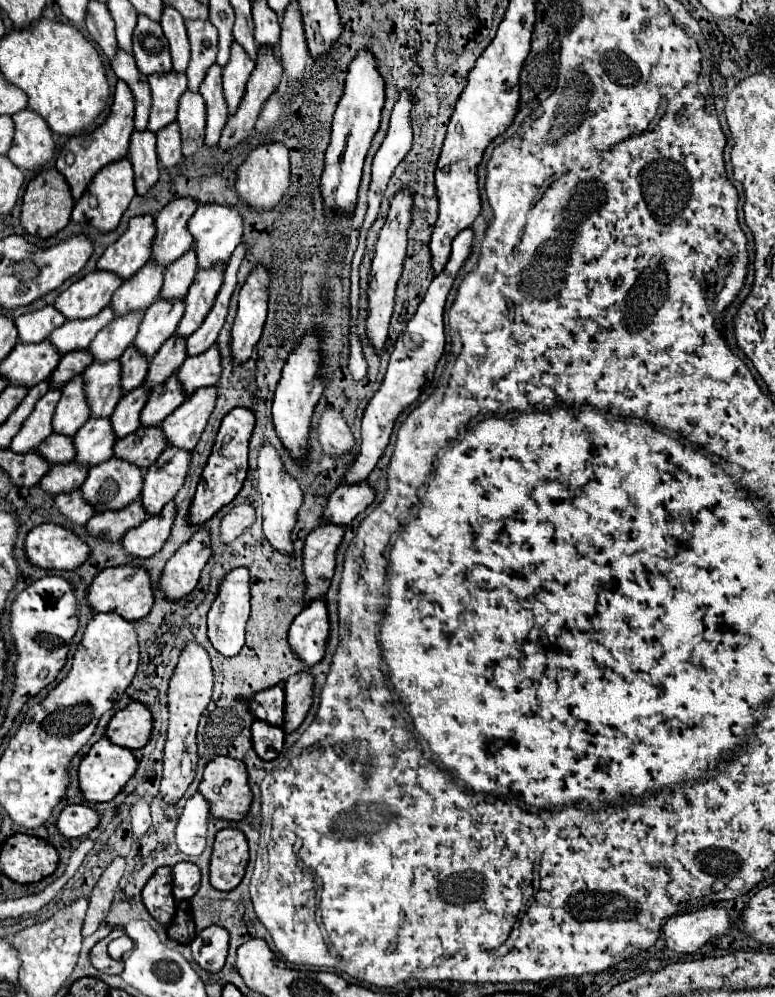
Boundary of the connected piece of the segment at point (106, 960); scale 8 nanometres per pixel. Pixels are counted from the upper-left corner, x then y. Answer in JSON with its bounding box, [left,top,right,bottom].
[89,930,125,974]

